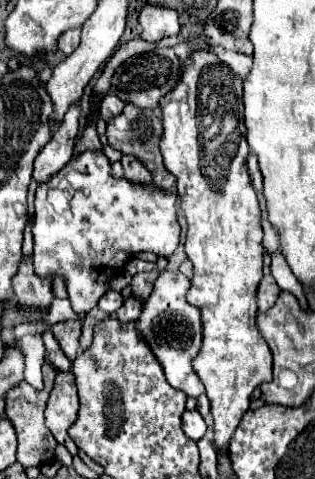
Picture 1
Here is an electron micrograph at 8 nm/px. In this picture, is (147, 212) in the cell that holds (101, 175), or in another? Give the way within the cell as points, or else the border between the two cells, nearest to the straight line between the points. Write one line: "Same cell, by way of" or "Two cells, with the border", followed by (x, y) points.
Same cell, by way of (105, 189), (123, 194), (129, 217), (140, 219)

